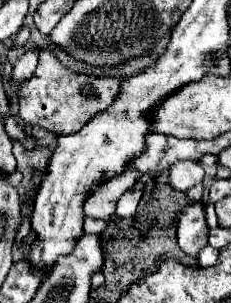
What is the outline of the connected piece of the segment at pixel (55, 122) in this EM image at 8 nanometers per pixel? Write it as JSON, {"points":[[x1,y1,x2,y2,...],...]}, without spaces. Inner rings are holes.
{"points":[[42,51,34,75,18,89,18,103,20,103,18,113,28,125,50,129,56,135,70,135,74,131,80,131,80,125,84,125,84,121,88,121,96,111,106,109,112,103,112,99,118,95,118,91,120,91,118,79,112,77,96,79,96,77,76,75,66,67,62,67,56,61,56,57,52,57,50,51],[88,87,92,95,84,93,84,89]]}

